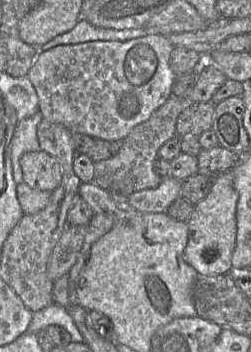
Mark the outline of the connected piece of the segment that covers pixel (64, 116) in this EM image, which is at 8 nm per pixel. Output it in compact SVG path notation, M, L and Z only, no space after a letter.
M148 34L128 41L88 41L73 45L59 45L39 53L28 72L39 100L43 119L65 126L73 133L89 135L108 141L123 140L138 124L173 95L176 74L170 66L174 49L168 36Z

